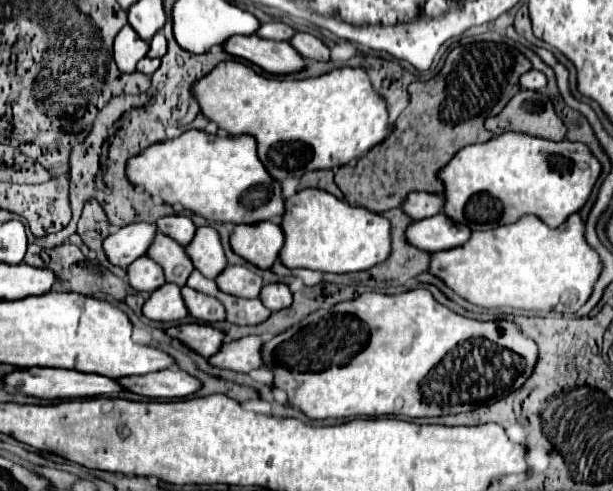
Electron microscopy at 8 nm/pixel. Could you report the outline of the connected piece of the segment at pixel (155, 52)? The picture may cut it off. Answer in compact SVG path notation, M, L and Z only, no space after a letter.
M157 32L155 36L153 36L153 40L149 42L149 52L147 52L147 56L149 58L163 58L163 54L165 54L165 50L167 50L167 40L165 40L165 36L163 36L163 32Z

